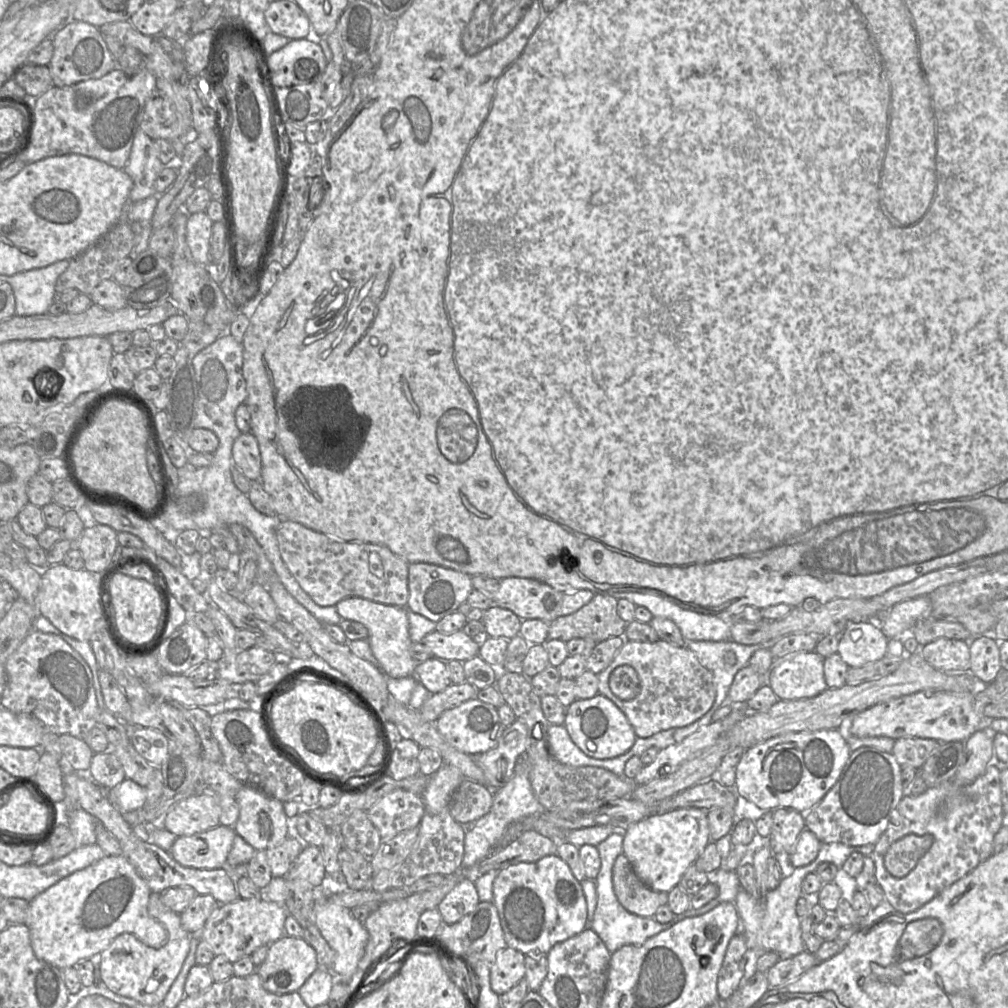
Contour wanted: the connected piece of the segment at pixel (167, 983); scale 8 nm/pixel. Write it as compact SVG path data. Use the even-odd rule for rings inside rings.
M151 893L148 913L167 930L168 939L165 944L160 948L152 948L135 935L122 933L100 953L100 976L102 983L113 993L134 999L145 1006L158 1007L180 973L195 936L183 928L180 914L163 903L162 894Z

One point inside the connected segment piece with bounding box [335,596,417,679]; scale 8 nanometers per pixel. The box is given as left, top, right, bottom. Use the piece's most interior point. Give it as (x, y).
(388, 626)

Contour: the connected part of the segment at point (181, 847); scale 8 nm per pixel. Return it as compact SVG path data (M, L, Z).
M220 824L204 832L177 837L170 854L184 867L196 869L225 867L235 836L234 827Z

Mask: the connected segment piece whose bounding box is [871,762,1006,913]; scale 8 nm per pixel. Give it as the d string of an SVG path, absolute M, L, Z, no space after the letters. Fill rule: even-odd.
M989 762L985 772L967 785L958 785L953 781L948 781L941 786L927 788L924 793L918 796L905 795L902 797L892 813L888 828L874 844L871 854L875 865L875 880L882 888L886 900L894 908L894 911L910 913L917 910L945 888L967 875L994 853L994 837L1006 822L1001 798L1000 770L1002 766ZM908 834L931 834L934 841L908 875L893 877L885 868L884 855L892 843Z

